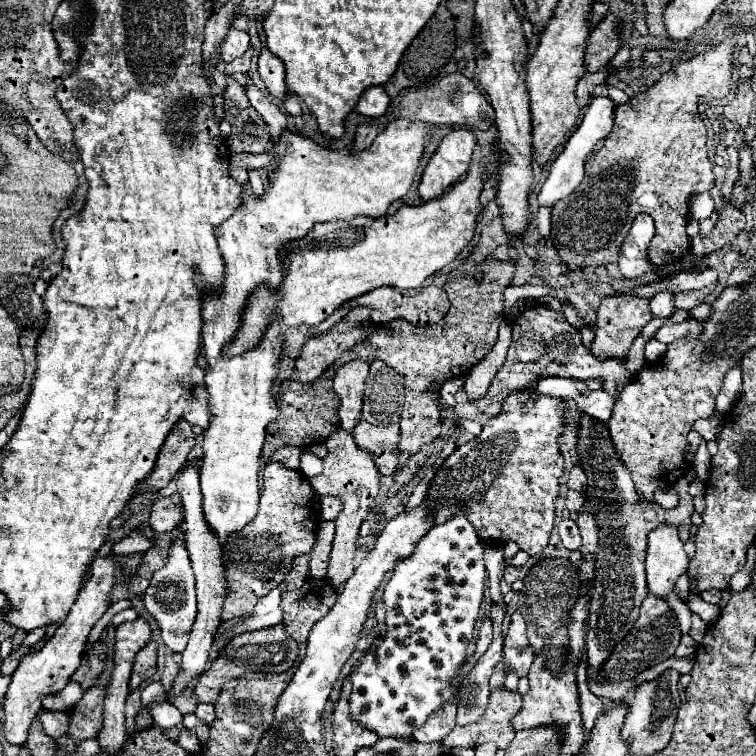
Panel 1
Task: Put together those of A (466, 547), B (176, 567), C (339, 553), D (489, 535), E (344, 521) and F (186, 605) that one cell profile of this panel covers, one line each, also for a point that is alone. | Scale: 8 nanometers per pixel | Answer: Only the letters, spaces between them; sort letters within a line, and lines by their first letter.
A
B F
C E
D

